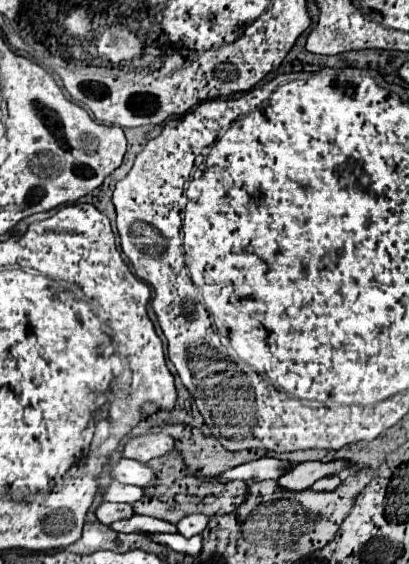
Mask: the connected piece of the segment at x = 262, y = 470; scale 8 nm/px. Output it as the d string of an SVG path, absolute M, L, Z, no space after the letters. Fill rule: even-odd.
M262 457L256 461L248 461L242 463L238 467L232 467L224 473L220 473L216 477L216 481L220 483L228 483L228 481L264 481L264 479L278 479L278 475L282 475L282 471L290 469L288 463L282 463L280 459L274 457Z

